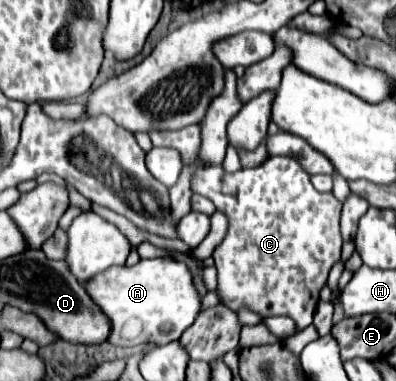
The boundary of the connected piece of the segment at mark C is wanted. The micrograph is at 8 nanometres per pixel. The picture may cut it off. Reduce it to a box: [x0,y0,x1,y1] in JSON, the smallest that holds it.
[150,126,342,332]

